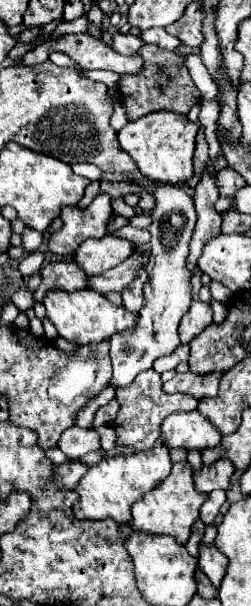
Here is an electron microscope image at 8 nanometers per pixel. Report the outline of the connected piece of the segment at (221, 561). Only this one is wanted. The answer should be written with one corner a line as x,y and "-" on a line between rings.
201,545
199,553
199,569
209,577
215,589
219,589
225,573
227,573
227,557
221,555
215,547

